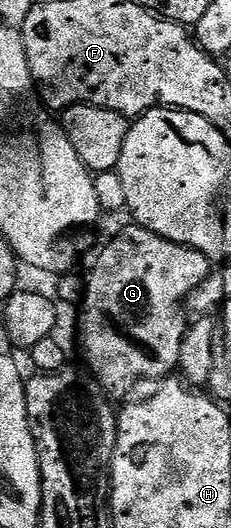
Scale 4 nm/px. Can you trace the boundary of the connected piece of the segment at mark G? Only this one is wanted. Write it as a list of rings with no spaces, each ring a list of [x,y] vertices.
[[[128,224],[128,227],[121,232],[120,238],[114,239],[113,242],[97,256],[96,267],[93,268],[92,275],[88,278],[88,295],[84,298],[84,306],[82,304],[82,350],[84,346],[84,354],[88,357],[89,367],[87,366],[87,369],[91,371],[109,398],[113,400],[126,398],[124,400],[128,400],[133,396],[156,394],[161,388],[161,383],[171,379],[173,375],[177,373],[180,364],[182,344],[184,343],[184,335],[188,333],[190,327],[189,320],[184,319],[184,314],[186,315],[186,303],[189,296],[203,285],[213,269],[213,263],[202,252],[189,250],[187,246],[174,244],[170,240],[166,240],[162,236],[158,236],[154,232],[150,232],[146,228],[135,224]]]

